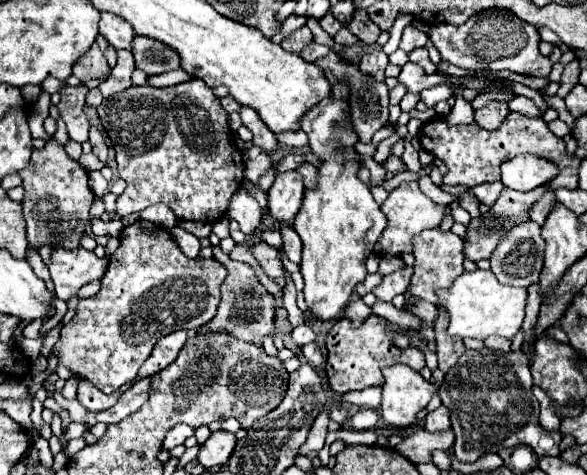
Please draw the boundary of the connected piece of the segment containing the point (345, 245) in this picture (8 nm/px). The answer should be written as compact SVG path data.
M344 82L332 86L332 94L310 108L300 118L300 128L308 134L308 144L320 160L316 186L304 190L302 206L294 218L294 230L302 238L304 298L314 318L334 320L350 302L354 286L366 278L366 258L386 228L386 216L374 202L370 186L358 178L360 154L354 150L358 134L348 118L350 88Z

